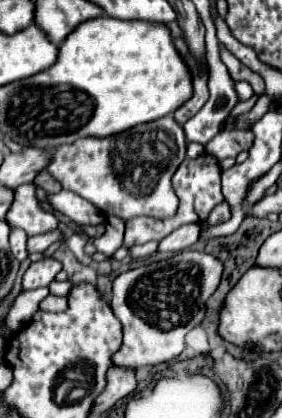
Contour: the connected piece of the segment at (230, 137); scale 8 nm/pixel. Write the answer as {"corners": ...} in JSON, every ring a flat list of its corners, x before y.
{"corners":[[220,131,206,145,206,153,216,157,218,161,226,157,236,157,240,151,248,151,252,145,252,131]]}

